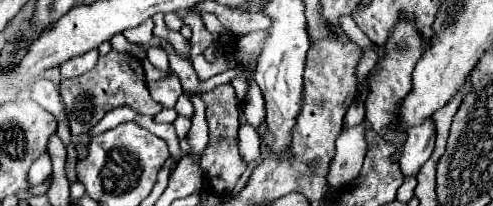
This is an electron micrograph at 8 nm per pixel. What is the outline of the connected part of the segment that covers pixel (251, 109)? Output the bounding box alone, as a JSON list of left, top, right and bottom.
[243,81,265,129]

